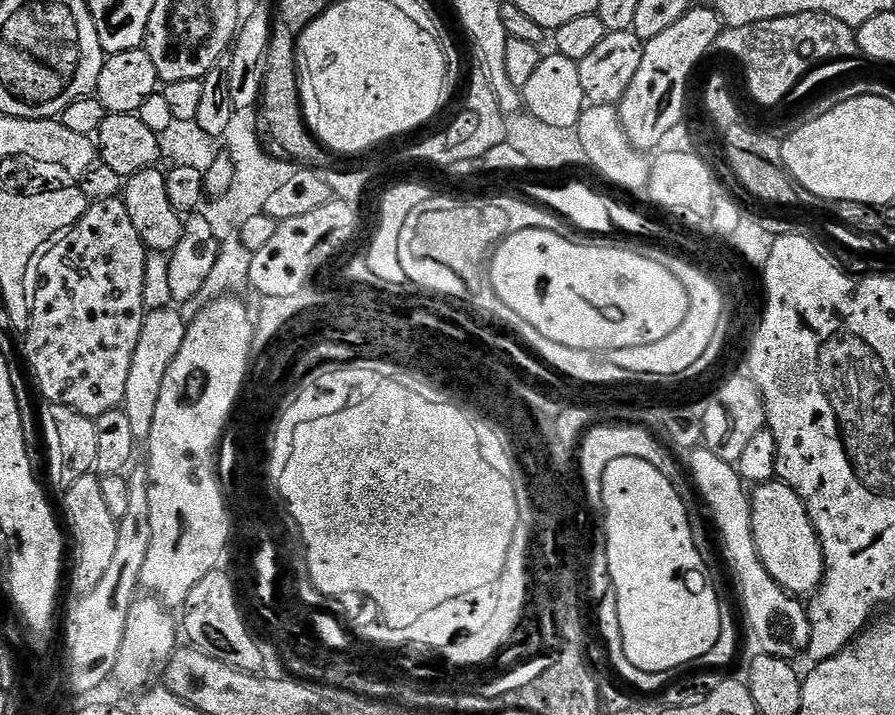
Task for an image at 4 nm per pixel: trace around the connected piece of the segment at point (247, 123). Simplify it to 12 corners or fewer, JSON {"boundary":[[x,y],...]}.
{"boundary":[[257,109],[233,111],[222,144],[236,164],[202,212],[219,238],[239,233],[294,178],[260,145]]}

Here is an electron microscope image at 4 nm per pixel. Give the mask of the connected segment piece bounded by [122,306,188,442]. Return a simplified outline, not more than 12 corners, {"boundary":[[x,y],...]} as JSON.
{"boundary":[[169,306],[145,313],[122,410],[149,438],[162,379],[185,341]]}

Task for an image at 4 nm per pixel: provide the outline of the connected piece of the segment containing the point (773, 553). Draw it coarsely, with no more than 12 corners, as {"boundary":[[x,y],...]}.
{"boundary":[[776,478],[750,497],[762,565],[797,598],[824,551],[802,498]]}

